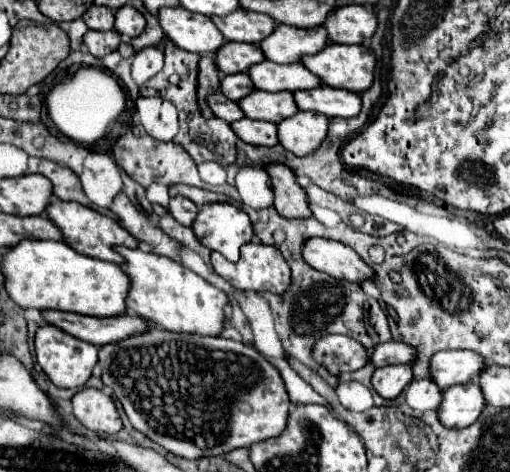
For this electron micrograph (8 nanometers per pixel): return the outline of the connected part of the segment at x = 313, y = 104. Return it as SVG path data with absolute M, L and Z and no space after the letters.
M318 85L306 91L294 91L300 111L316 111L326 117L354 117L360 113L360 95L344 89Z

